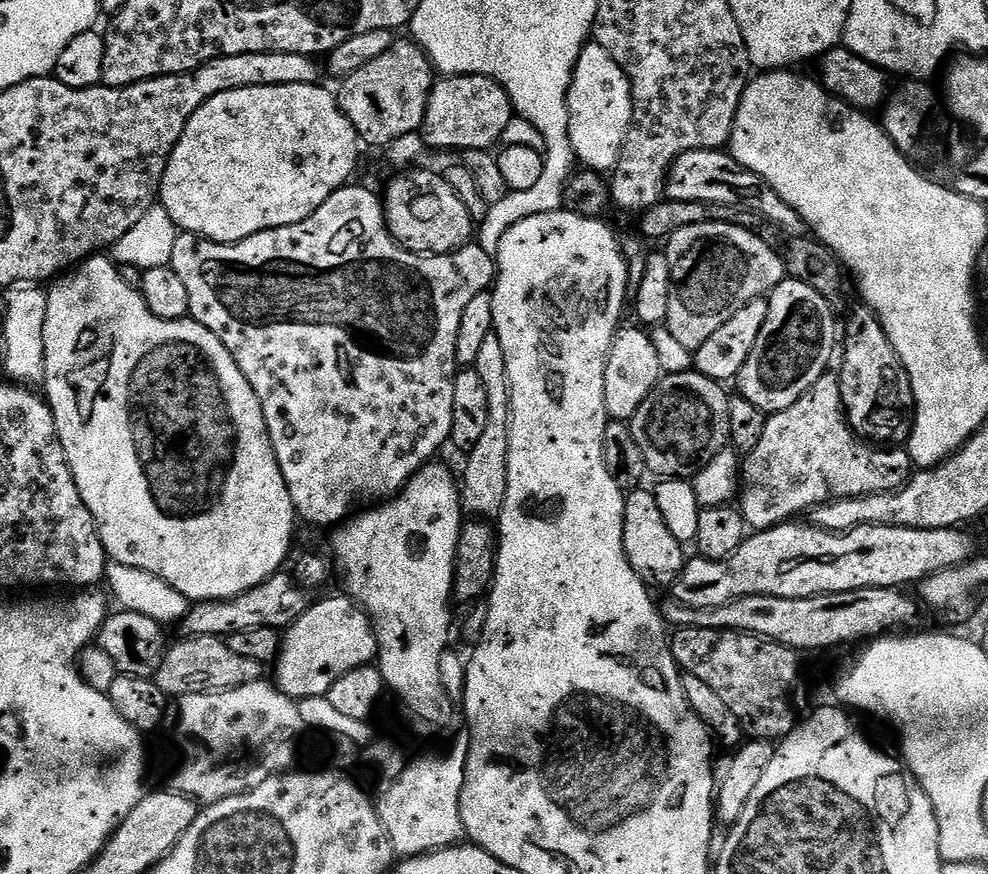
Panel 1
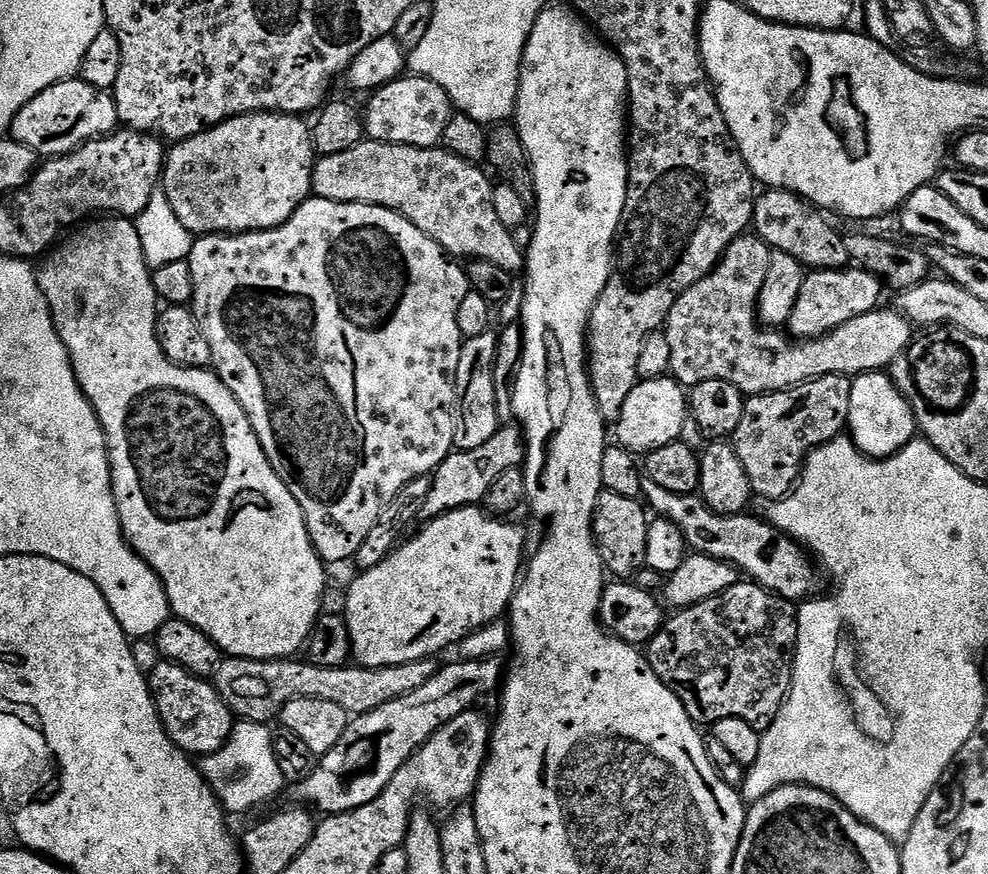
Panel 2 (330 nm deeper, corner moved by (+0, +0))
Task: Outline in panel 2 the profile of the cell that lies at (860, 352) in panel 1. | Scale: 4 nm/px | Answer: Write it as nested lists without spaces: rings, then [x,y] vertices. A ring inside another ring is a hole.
[[[768,188],[756,197],[751,227],[769,248],[790,254],[790,258],[798,258],[805,269],[849,267],[844,236],[836,233],[835,226],[827,219],[831,220],[816,205],[803,200],[797,192],[787,192],[785,188]]]

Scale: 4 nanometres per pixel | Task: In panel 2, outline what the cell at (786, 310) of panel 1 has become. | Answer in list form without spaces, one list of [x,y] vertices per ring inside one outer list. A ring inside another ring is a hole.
[[[825,268],[812,270],[805,275],[802,290],[798,290],[798,302],[794,302],[794,314],[790,314],[786,325],[797,341],[816,342],[827,332],[850,322],[867,312],[877,311],[882,281],[861,268]]]

